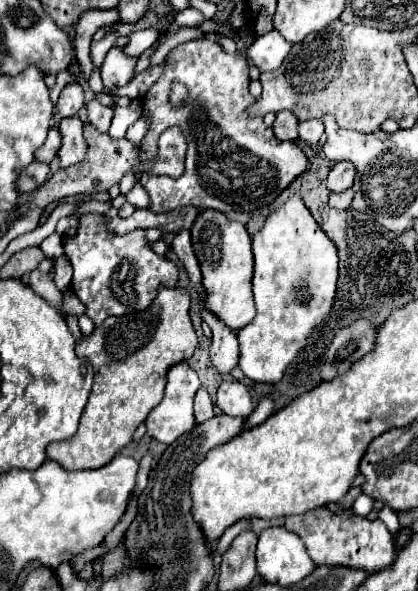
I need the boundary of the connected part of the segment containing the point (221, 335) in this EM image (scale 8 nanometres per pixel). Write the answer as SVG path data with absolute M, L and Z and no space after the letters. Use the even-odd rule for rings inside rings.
M202 311L202 319L212 327L214 339L210 345L210 359L212 365L218 373L226 375L230 373L234 367L238 367L238 359L240 359L240 349L238 349L238 339L236 335L210 311Z

